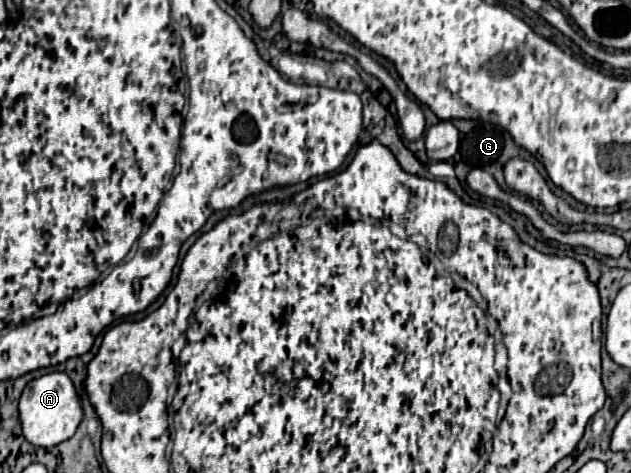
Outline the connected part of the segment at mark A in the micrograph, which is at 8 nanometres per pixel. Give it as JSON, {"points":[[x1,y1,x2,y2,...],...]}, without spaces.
{"points":[[50,372,26,384,20,396,20,422,24,438,34,446,56,446,74,436,82,420,82,406,72,386,72,380,64,372]]}

